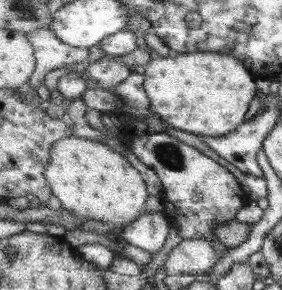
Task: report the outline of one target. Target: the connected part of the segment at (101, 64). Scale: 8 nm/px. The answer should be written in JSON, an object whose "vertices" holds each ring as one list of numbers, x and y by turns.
{"vertices":[[105,55,104,58,90,64,85,77,97,80,105,90,117,94,115,88,127,81,133,73,133,70,125,62,115,60,113,56]]}

